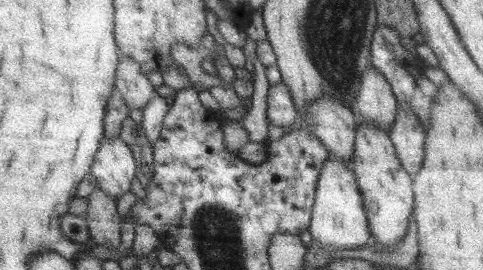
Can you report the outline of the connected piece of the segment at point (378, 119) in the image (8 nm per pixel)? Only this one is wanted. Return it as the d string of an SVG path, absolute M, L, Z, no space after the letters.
M370 65L363 75L357 98L350 108L358 122L376 124L385 132L392 129L398 113L397 99L391 85L374 66Z

